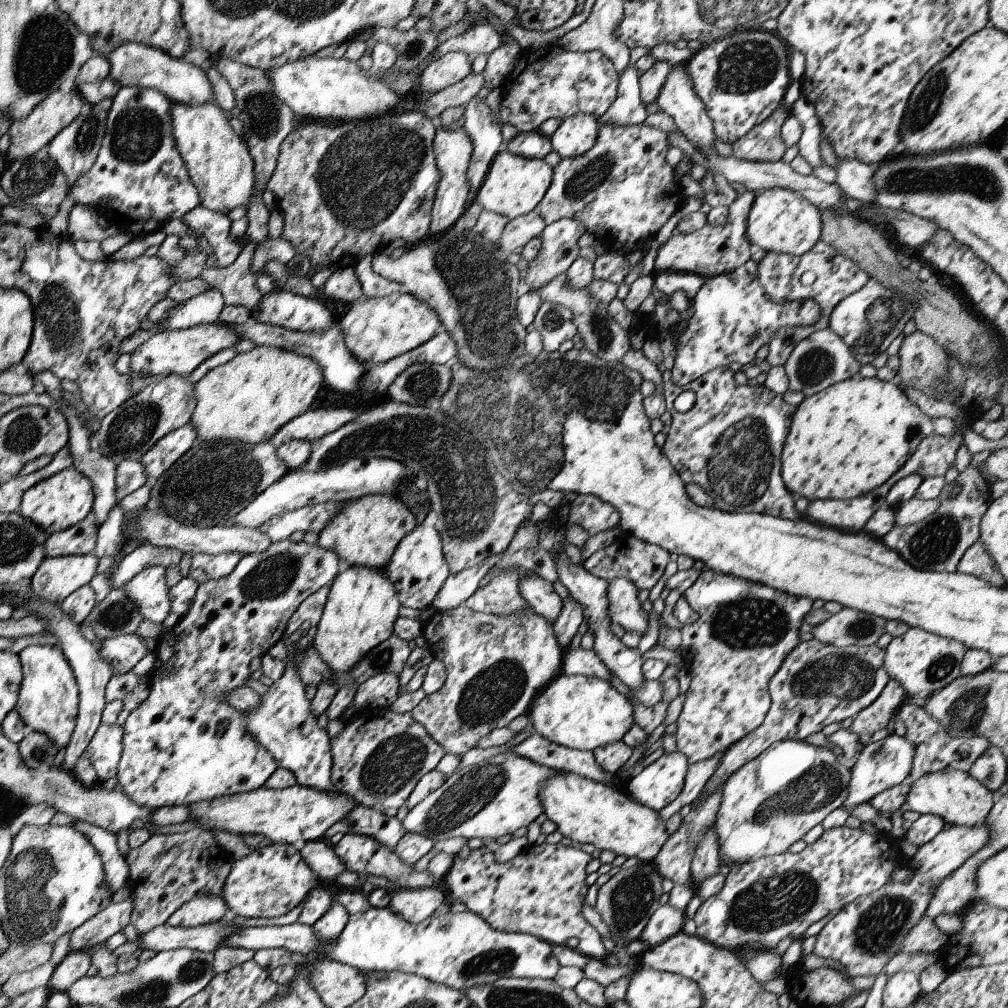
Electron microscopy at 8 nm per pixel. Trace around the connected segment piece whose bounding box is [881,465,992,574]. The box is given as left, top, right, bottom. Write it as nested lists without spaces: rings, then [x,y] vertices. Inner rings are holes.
[[[970,465],[964,472],[959,473],[954,481],[947,484],[938,498],[940,506],[934,514],[916,524],[904,527],[894,525],[881,541],[895,550],[912,568],[952,574],[957,571],[957,564],[964,552],[978,541],[981,518],[992,501],[991,485]],[[952,488],[958,488],[956,496],[950,496]]]

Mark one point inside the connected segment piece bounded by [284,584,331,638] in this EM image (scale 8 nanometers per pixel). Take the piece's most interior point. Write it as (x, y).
(310, 610)

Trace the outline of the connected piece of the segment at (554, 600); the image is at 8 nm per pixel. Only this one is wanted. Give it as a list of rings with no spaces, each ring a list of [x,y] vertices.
[[[524,576],[518,582],[518,590],[527,600],[532,612],[546,618],[550,624],[556,622],[562,612],[563,600],[554,590],[552,583],[540,576],[535,579],[532,576]]]

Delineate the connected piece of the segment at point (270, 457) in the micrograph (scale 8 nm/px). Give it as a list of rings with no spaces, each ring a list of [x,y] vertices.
[[[200,440],[159,476],[145,504],[176,522],[210,528],[232,521],[251,499],[278,482],[290,469],[278,458],[275,445],[268,442],[248,444],[240,440]]]

